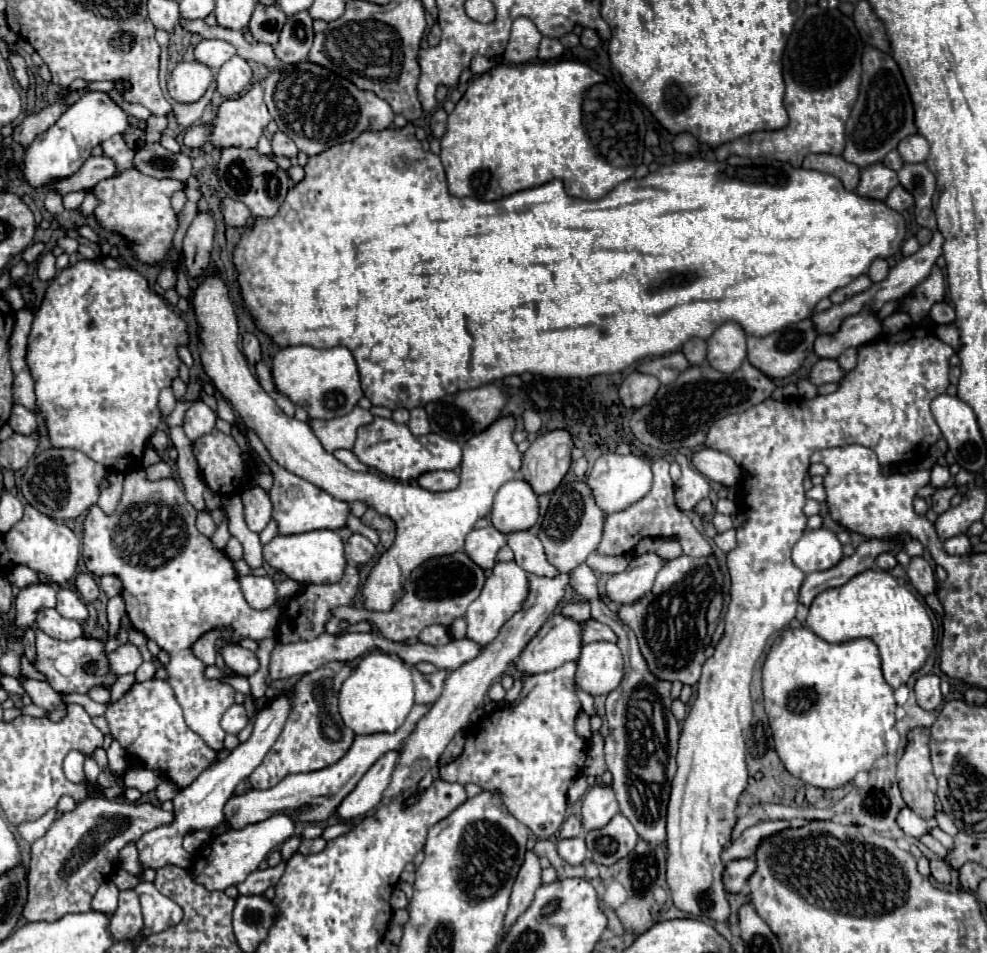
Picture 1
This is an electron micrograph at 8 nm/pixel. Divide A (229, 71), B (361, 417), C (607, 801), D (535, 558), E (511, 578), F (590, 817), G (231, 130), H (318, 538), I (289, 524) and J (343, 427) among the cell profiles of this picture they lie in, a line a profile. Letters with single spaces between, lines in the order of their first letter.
A
B J
C F
D
E
G
H
I

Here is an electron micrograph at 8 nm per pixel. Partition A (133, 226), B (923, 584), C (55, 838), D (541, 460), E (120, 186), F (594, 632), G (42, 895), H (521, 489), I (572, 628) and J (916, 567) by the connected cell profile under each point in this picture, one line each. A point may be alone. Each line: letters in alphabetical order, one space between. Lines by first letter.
A E
B J
C G
D
F
H
I

